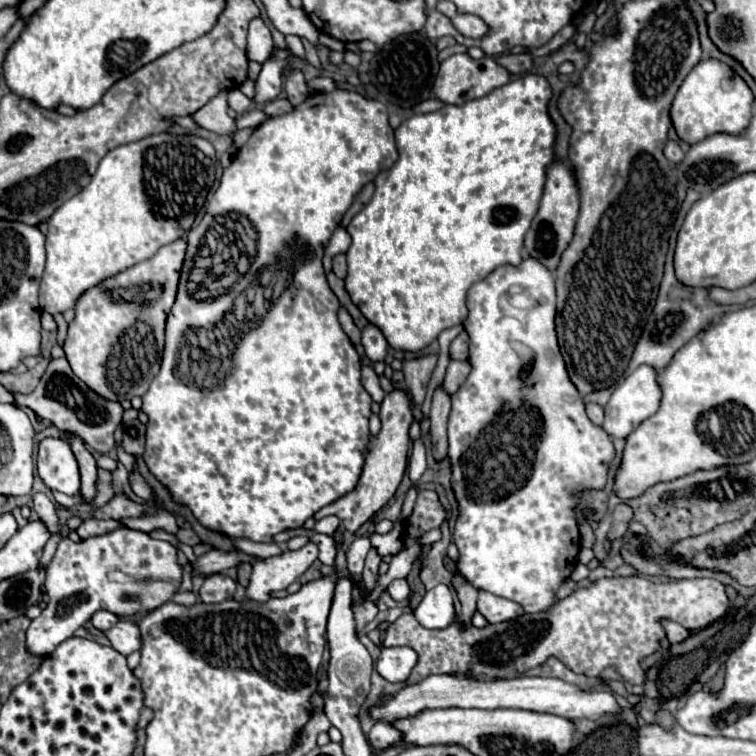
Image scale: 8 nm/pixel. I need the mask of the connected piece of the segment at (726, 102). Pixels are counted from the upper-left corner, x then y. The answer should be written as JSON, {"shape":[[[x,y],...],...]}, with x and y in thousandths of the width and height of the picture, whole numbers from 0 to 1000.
{"shape":[[[937,77],[937,79],[926,79],[902,108],[889,135],[886,153],[897,180],[905,188],[915,190],[947,175],[981,177],[995,156],[995,138],[997,138],[997,127],[989,111],[963,85],[947,77]]]}

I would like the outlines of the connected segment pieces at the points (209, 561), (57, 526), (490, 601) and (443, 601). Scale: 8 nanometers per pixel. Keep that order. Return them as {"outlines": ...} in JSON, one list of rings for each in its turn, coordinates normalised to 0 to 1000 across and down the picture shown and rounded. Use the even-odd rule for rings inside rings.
{"outlines":[[[[275,728],[272,733],[262,735],[259,743],[254,743],[254,757],[259,759],[291,759],[299,751],[307,751],[317,743],[331,743],[333,738],[323,730],[294,730],[294,728]]],[[[56,651],[45,653],[42,675],[50,680],[50,688],[53,688],[53,690],[58,690],[61,701],[63,701],[69,709],[71,709],[71,706],[82,706],[82,693],[79,693],[77,683],[74,683],[71,664],[69,664],[61,653],[56,653]]],[[[640,780],[632,783],[632,810],[648,825],[669,823],[669,820],[685,817],[685,815],[693,812],[693,807],[690,807],[688,799],[683,799],[677,794],[669,794],[669,791],[661,791],[661,788],[653,788],[653,786],[640,783]]],[[[579,772],[571,780],[566,780],[558,796],[550,802],[548,815],[561,831],[569,831],[569,833],[595,828],[603,817],[595,778],[590,772]]]]}

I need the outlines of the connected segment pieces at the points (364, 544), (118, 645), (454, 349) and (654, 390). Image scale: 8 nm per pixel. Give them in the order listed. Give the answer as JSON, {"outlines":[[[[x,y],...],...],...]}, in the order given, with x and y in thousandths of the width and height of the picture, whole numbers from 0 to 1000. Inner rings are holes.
{"outlines":[[[[471,712],[460,728],[458,728],[458,749],[463,759],[468,762],[468,770],[476,770],[476,759],[481,751],[481,738],[489,728],[489,714],[487,712]]],[[[161,817],[153,828],[148,828],[140,841],[148,849],[148,857],[156,860],[159,865],[169,868],[180,860],[188,857],[188,841],[185,841],[185,828],[175,817]]],[[[611,439],[595,455],[595,474],[598,476],[619,476],[619,442]]],[[[847,484],[828,497],[828,503],[810,519],[804,534],[799,537],[799,558],[796,558],[799,571],[804,571],[812,579],[828,579],[836,569],[841,569],[854,553],[860,553],[870,542],[876,516],[868,505],[868,495],[870,492],[865,487]]]]}

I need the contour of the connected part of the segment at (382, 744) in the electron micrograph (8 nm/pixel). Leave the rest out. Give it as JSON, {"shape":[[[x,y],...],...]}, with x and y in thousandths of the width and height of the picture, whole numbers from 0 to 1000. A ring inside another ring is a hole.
{"shape":[[[500,955],[492,960],[492,966],[484,971],[484,979],[487,984],[495,989],[495,992],[511,992],[521,984],[526,984],[532,979],[532,971],[529,966],[524,966],[521,958],[511,958],[511,955]]]}

